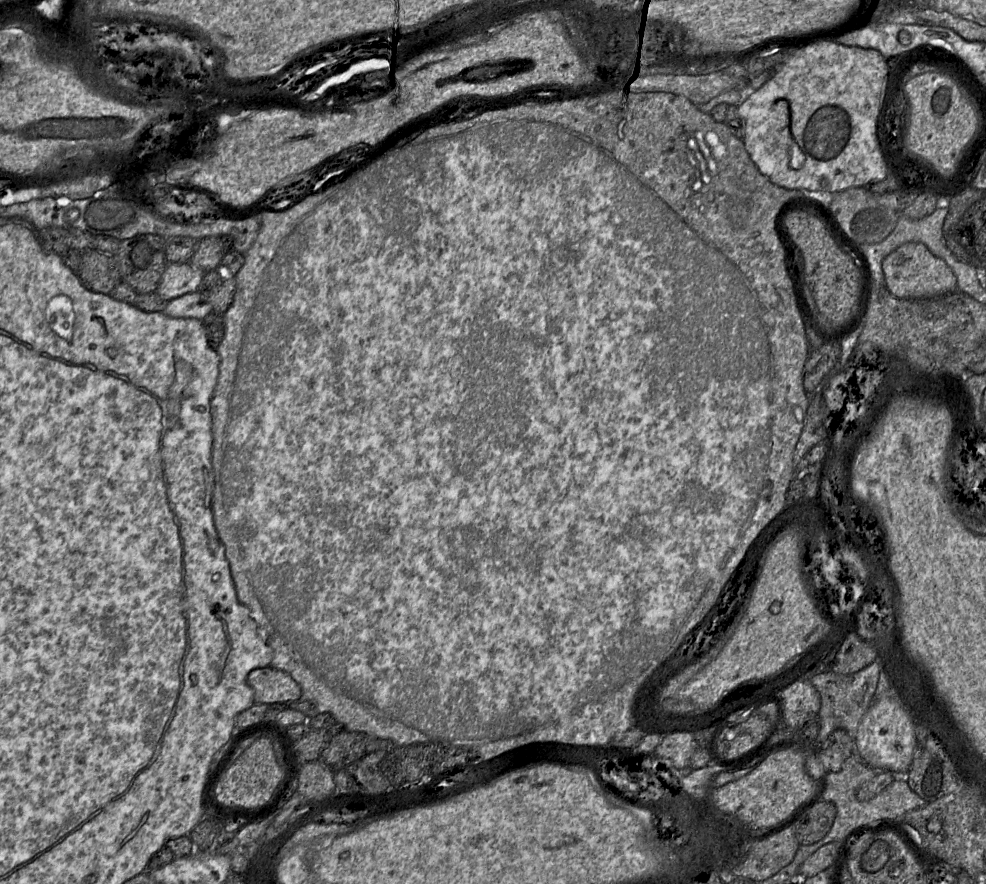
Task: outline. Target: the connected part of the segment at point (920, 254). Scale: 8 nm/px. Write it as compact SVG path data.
M907 242L892 251L883 259L882 270L886 288L899 299L930 299L957 290L952 269L920 242Z

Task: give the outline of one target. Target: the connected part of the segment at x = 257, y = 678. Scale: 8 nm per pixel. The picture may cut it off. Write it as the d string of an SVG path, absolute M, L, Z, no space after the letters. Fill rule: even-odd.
M271 666L251 670L246 682L252 688L257 704L289 704L301 697L301 688L296 681Z

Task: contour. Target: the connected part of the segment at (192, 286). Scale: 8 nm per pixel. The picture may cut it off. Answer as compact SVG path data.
M190 262L168 263L154 292L165 300L172 300L198 291L205 273Z

